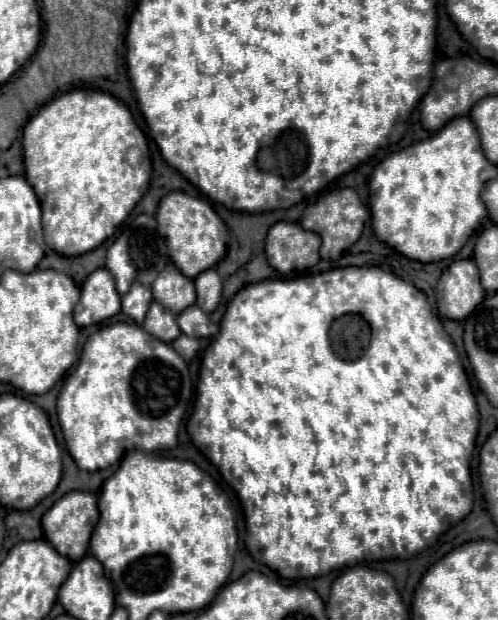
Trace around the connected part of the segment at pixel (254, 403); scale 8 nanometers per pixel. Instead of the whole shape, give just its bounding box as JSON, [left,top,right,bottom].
[186,266,478,579]

